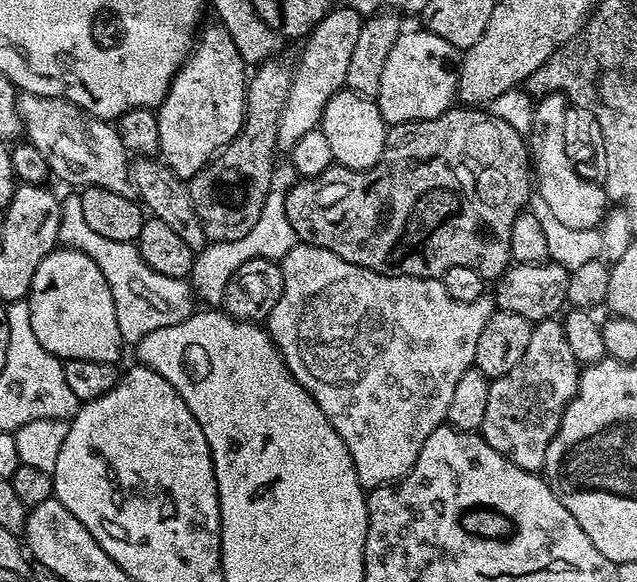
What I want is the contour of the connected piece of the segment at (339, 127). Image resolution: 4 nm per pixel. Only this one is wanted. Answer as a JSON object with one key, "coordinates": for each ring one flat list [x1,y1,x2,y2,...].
{"coordinates":[[345,88,333,94,328,100,328,104,322,113,320,128,324,132,324,137,328,139,328,145,332,148,332,156,335,163,340,166,346,166,349,170,367,170,372,168,378,163,383,152,386,151,388,123,382,119,382,113,377,101,364,96,356,96]]}

